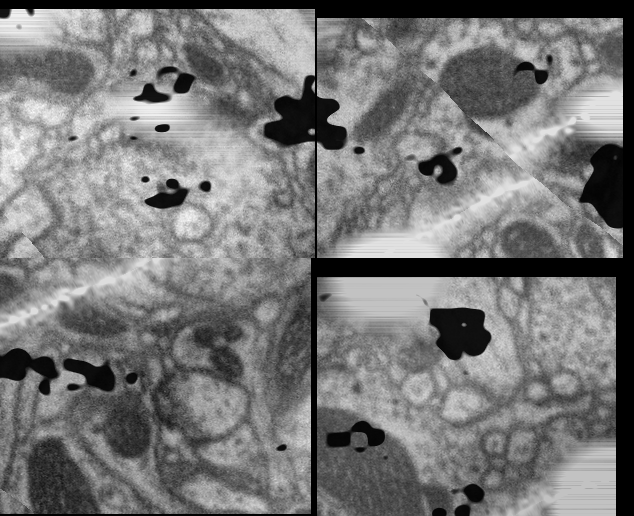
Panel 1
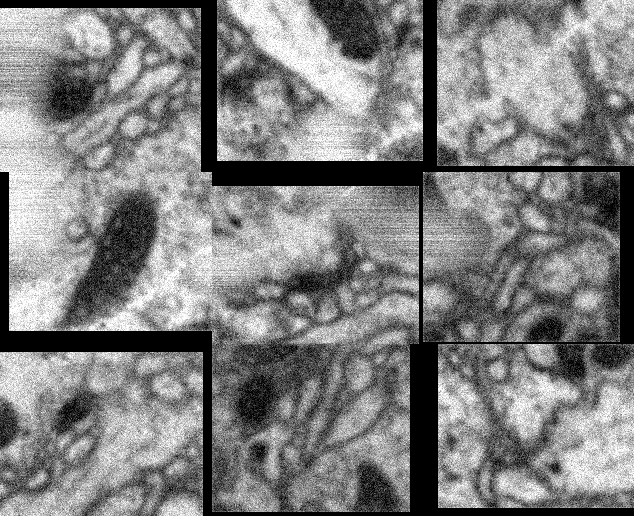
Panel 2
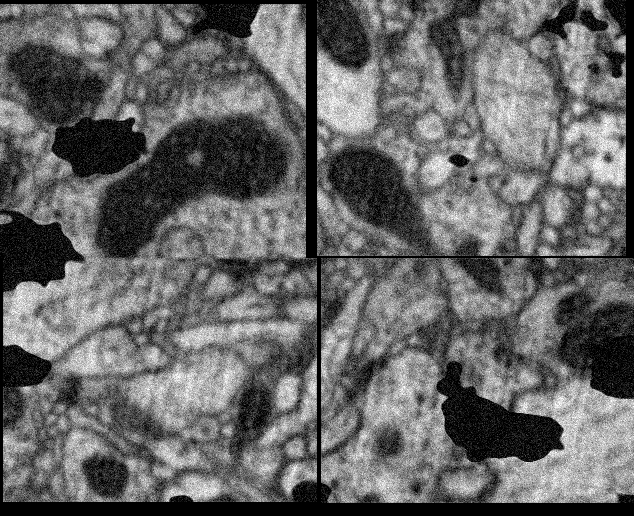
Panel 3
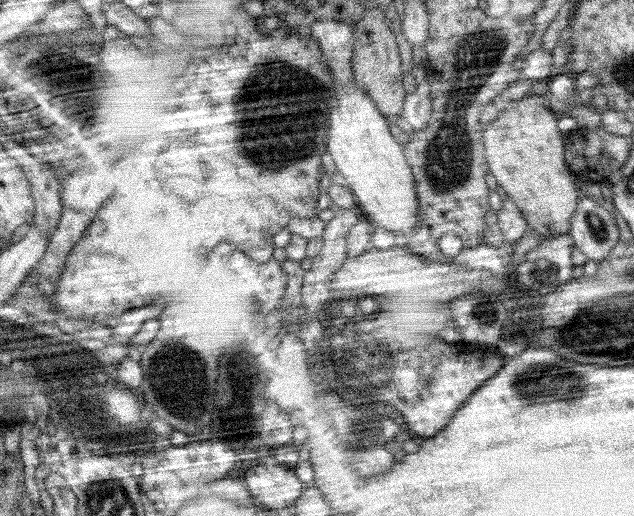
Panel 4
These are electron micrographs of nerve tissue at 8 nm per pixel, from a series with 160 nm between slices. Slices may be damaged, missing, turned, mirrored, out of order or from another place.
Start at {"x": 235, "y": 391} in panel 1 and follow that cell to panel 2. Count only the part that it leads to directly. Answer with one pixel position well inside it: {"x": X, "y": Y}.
{"x": 523, "y": 404}

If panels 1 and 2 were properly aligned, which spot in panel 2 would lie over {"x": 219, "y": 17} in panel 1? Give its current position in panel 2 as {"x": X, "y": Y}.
{"x": 240, "y": 9}

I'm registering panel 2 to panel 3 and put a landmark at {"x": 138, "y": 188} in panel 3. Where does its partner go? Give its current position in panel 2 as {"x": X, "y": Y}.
{"x": 150, "y": 177}

